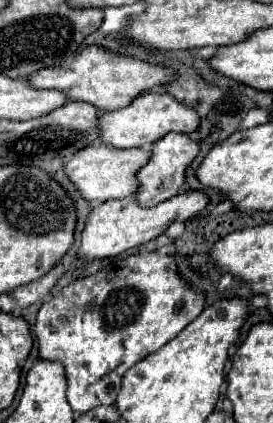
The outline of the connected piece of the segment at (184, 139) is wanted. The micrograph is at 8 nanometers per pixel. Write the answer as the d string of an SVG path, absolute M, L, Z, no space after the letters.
M170 132L168 136L164 136L162 140L158 140L154 144L154 154L150 158L150 162L138 172L138 180L140 180L140 188L136 192L136 200L142 206L156 206L172 196L176 196L184 182L186 182L186 170L192 164L192 160L196 158L196 154L200 152L200 138L196 134L176 134Z

